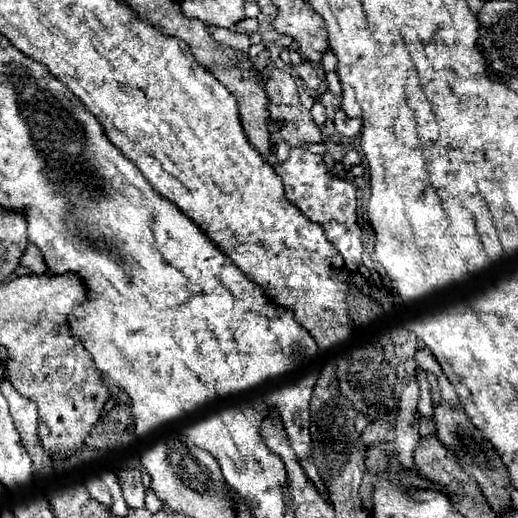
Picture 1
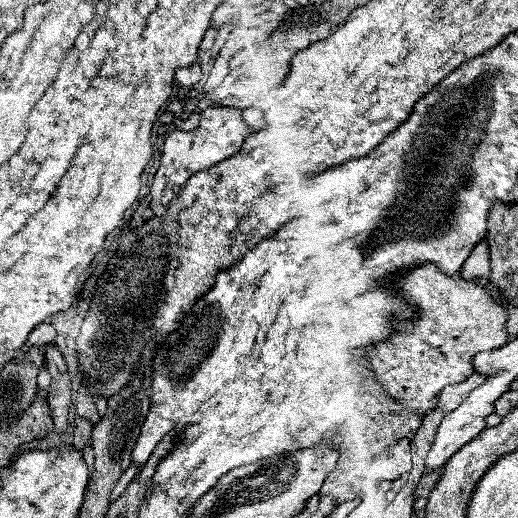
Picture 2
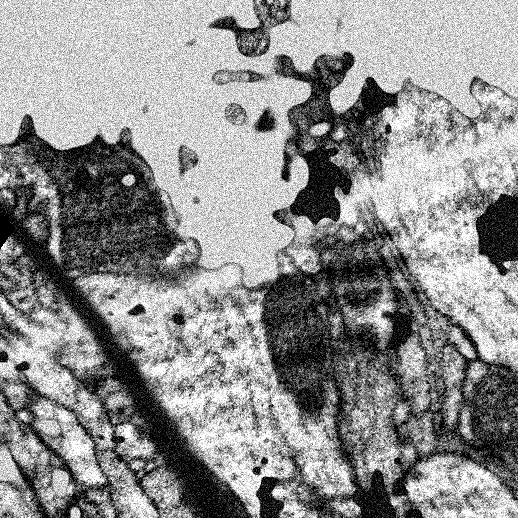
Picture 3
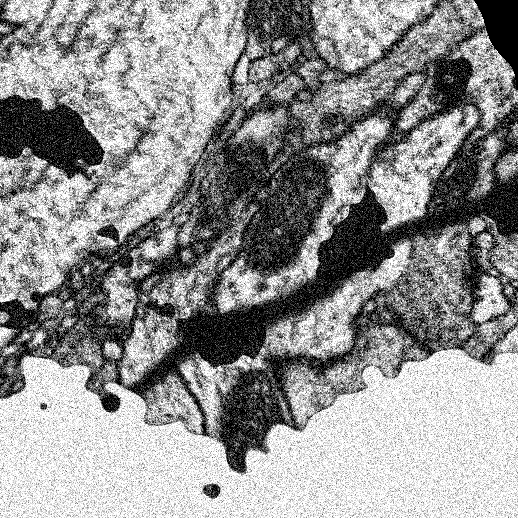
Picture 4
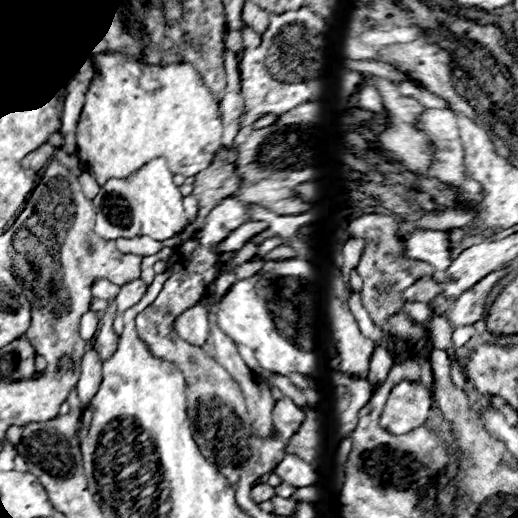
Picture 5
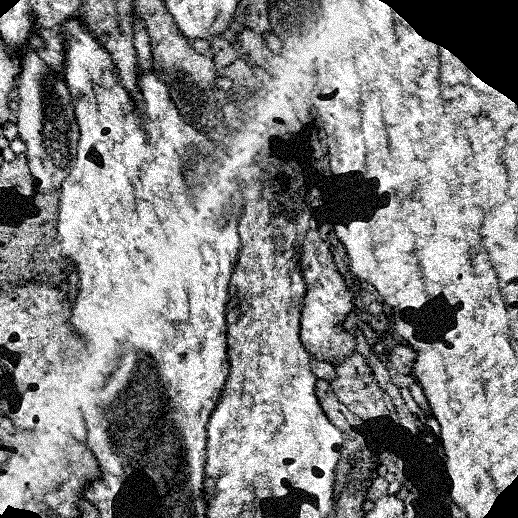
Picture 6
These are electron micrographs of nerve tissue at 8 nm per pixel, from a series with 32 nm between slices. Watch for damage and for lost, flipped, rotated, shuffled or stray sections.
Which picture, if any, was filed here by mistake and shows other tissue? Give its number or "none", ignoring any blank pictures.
5

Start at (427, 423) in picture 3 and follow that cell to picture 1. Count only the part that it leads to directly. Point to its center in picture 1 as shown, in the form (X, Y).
(376, 459)

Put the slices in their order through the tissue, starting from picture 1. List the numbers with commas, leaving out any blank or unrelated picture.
1, 2, 6, 4, 3

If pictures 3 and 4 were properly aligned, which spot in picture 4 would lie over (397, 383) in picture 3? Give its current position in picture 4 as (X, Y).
(286, 104)

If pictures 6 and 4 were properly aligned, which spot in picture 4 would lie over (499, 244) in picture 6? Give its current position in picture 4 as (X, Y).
(7, 171)

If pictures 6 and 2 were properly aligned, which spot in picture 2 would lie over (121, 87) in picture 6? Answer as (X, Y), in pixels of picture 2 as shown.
(155, 476)

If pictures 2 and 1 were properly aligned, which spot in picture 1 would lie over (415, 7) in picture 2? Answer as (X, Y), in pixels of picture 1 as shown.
(109, 24)

